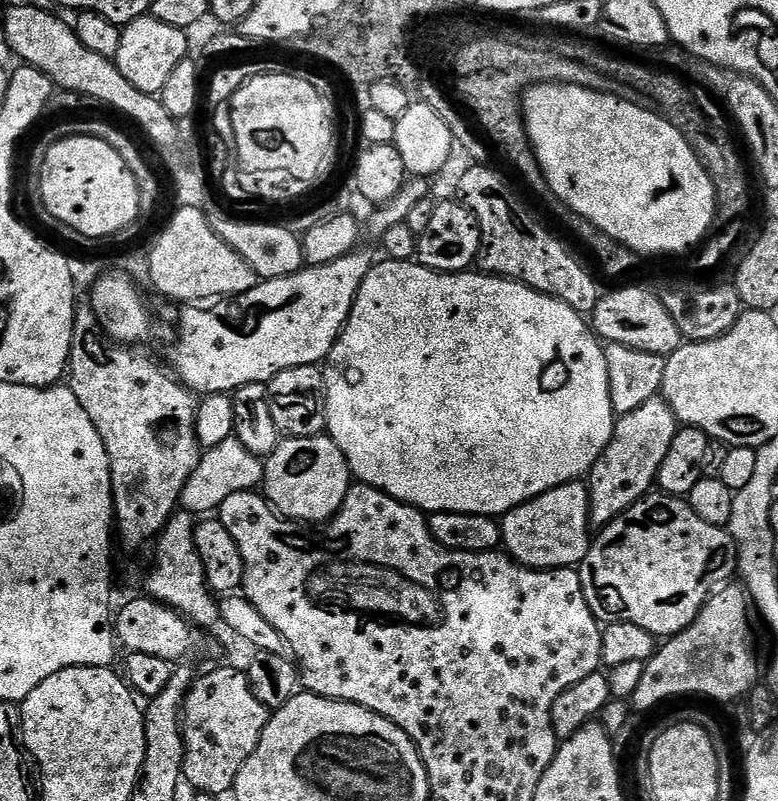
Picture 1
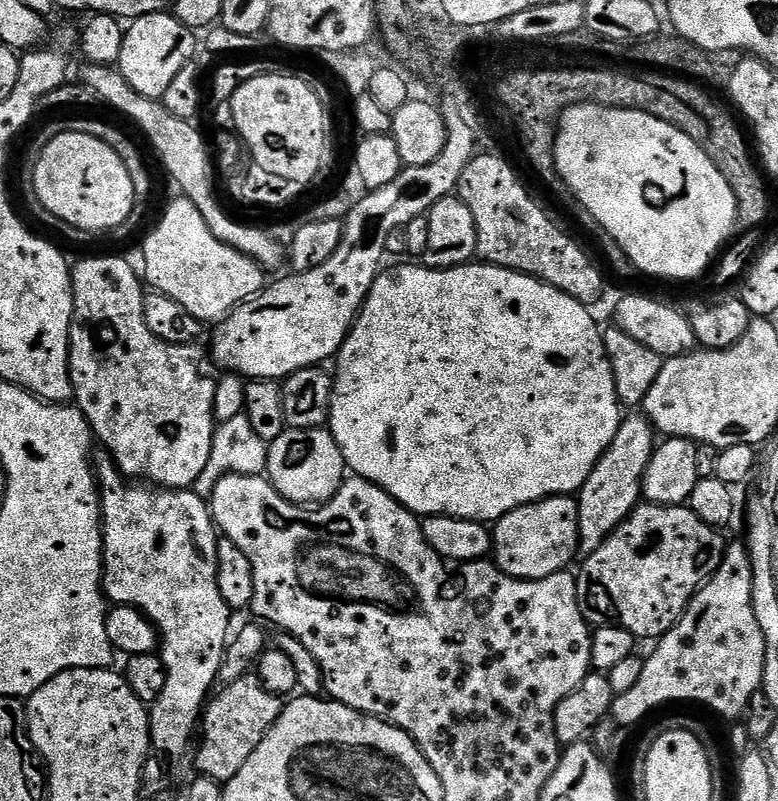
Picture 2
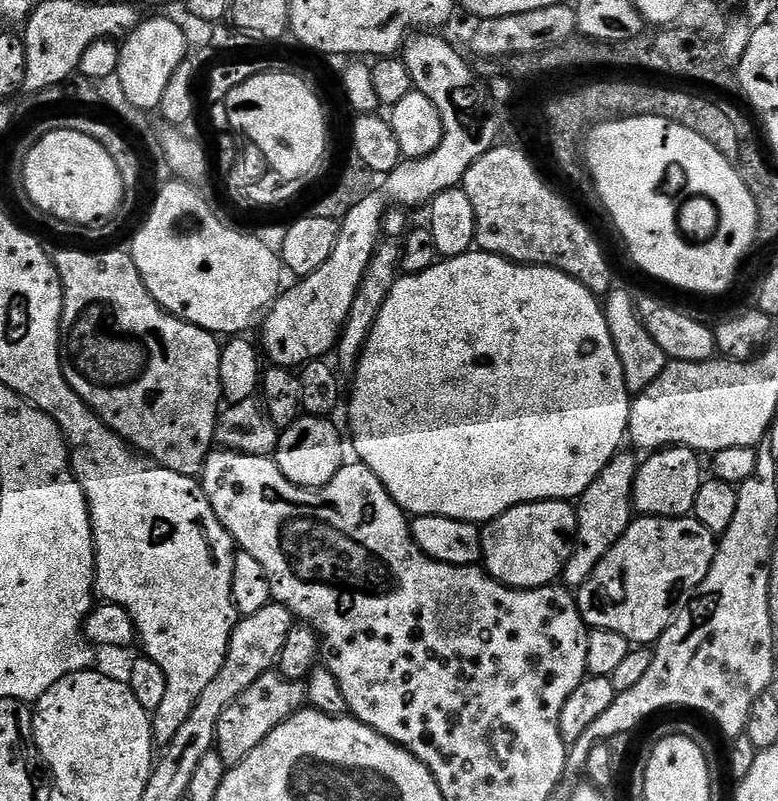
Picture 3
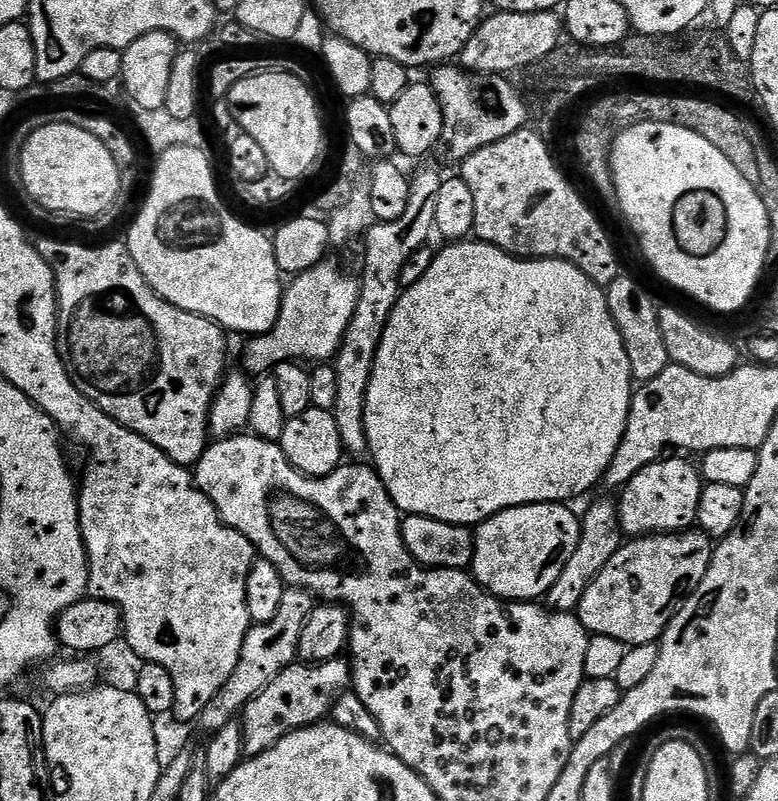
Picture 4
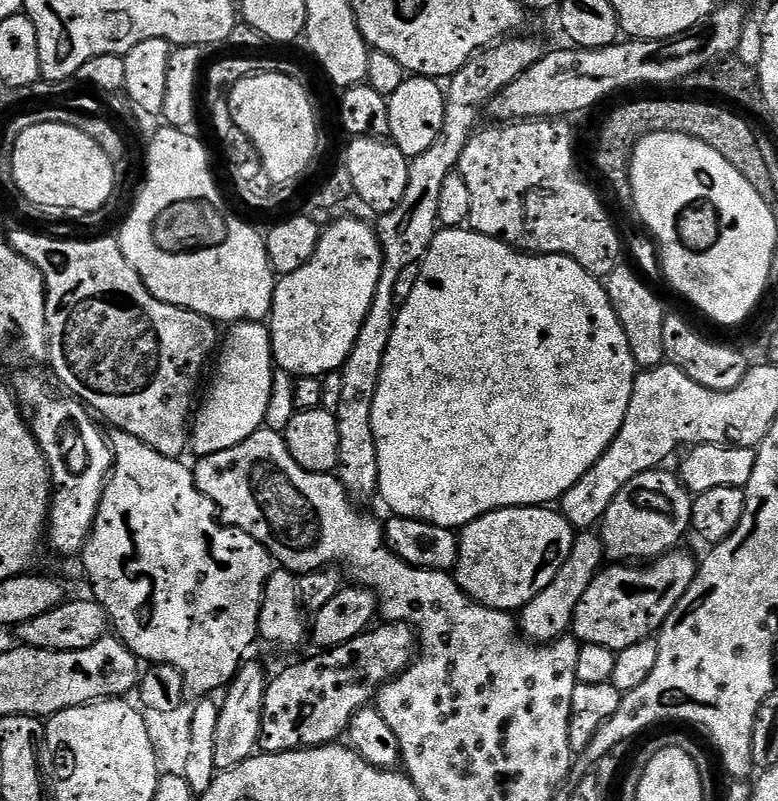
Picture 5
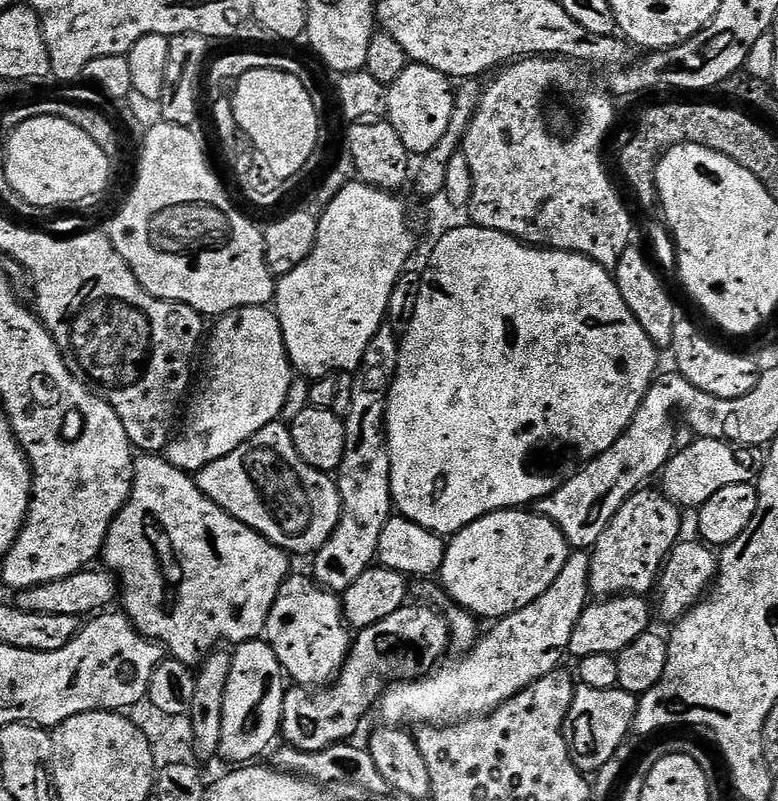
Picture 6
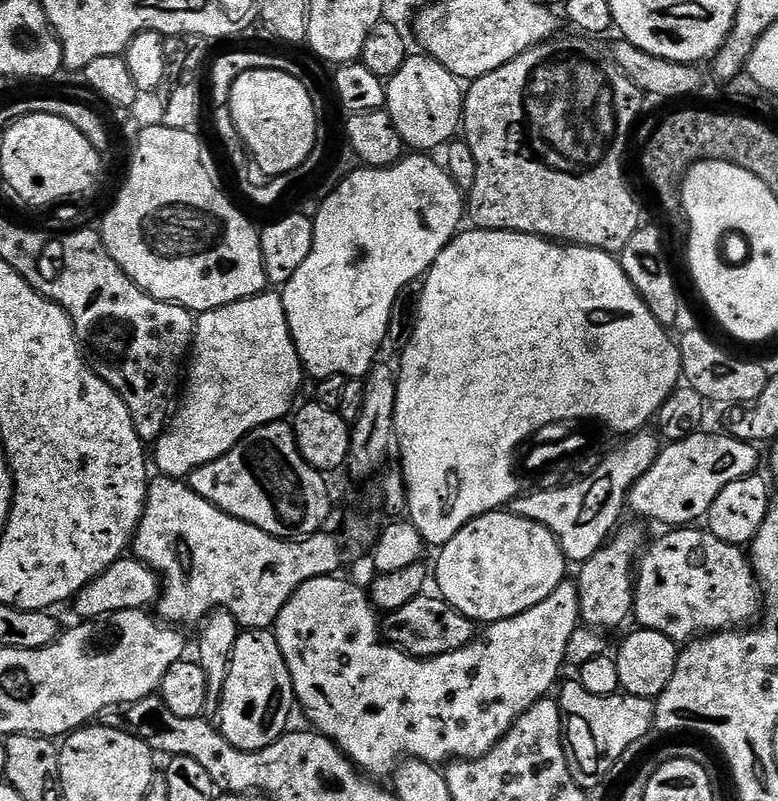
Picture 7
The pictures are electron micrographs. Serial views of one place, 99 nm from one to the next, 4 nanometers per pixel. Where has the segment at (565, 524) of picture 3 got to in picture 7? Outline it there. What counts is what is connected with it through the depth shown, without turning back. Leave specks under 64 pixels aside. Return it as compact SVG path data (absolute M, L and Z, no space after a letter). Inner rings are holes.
M497 510L487 512L484 516L479 516L470 521L450 542L446 542L439 549L440 557L434 564L434 584L438 589L439 595L450 606L454 606L466 618L470 618L477 625L487 626L497 624L499 620L514 618L550 598L559 584L565 583L564 564L566 557L563 550L558 546L554 534L546 530L538 522L530 522L526 518L516 516L511 510Z

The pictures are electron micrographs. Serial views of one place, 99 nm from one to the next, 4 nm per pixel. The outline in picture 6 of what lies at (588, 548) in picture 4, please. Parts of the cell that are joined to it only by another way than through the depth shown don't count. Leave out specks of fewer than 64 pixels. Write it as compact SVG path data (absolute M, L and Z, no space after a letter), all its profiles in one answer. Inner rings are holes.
M573 551L568 557L566 566L562 566L558 578L554 578L554 582L543 594L534 598L530 606L495 621L491 625L492 632L486 633L485 636L483 633L477 639L475 648L461 655L460 661L453 668L441 667L419 680L393 683L384 693L382 703L379 705L381 714L388 719L385 721L392 726L447 726L461 720L482 716L493 712L498 706L502 706L507 700L514 698L546 674L557 671L561 667L560 659L565 659L568 643L574 634L574 626L582 610L590 602L588 583L591 561L592 557L587 551Z

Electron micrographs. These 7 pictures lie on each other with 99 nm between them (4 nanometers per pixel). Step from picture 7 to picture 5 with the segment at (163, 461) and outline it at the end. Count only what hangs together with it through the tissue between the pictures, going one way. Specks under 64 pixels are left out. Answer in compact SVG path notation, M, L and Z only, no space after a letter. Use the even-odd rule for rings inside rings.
M242 320L229 328L232 329L225 336L223 333L215 357L216 373L212 376L212 385L204 401L201 404L199 401L190 424L188 448L196 458L230 450L238 446L238 442L246 442L250 434L265 427L264 419L270 406L274 371L272 333L268 331L267 323L258 320Z

